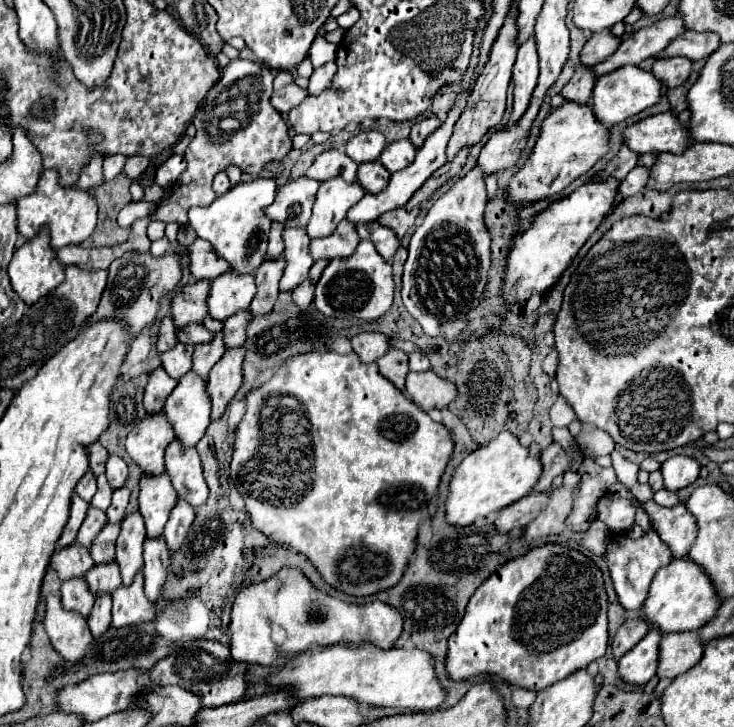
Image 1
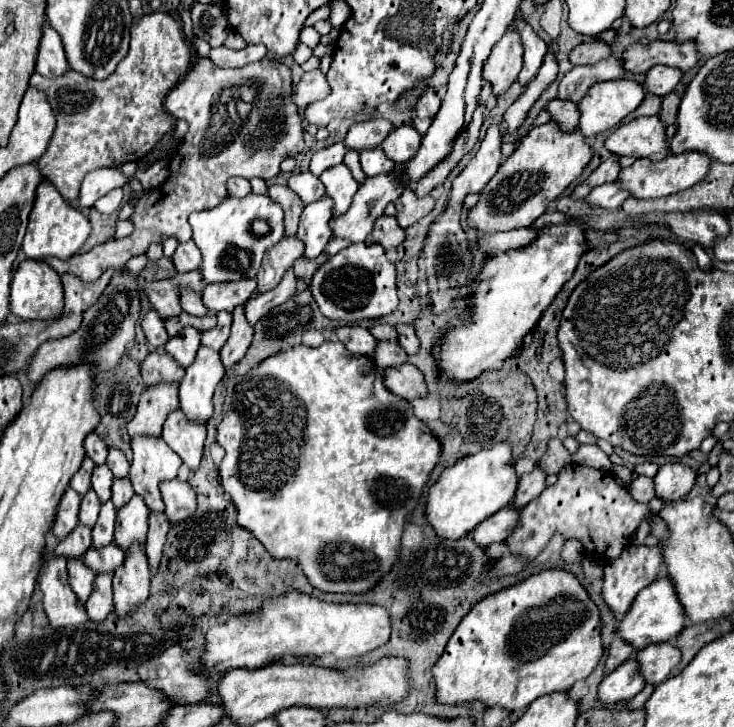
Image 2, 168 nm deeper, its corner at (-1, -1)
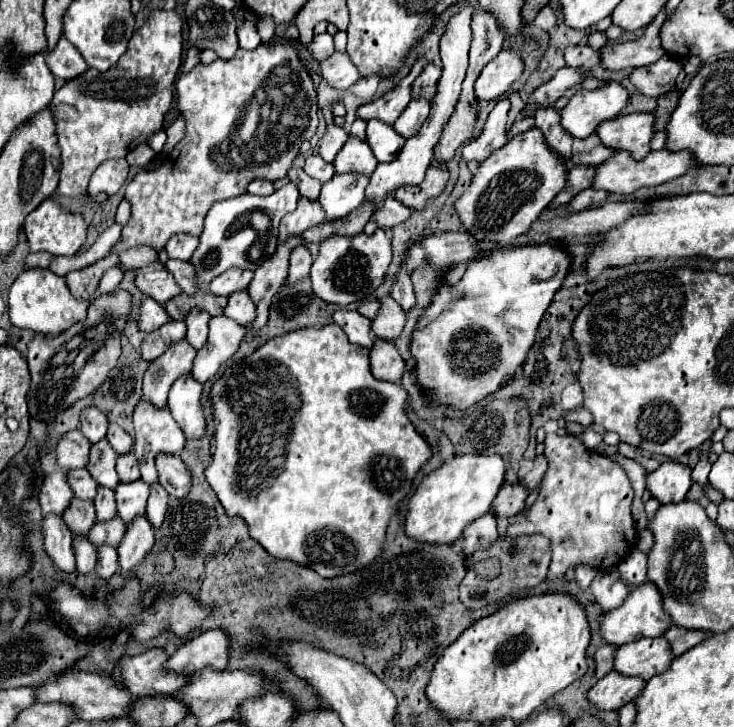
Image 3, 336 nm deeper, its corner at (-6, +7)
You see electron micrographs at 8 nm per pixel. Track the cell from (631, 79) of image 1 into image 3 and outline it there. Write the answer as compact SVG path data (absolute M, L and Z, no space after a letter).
M616 81L594 91L580 89L558 111L562 115L562 129L566 129L572 137L586 139L602 121L614 119L626 103L628 91Z

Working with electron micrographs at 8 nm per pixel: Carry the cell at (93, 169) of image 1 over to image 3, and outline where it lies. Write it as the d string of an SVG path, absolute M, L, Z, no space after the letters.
M110 159L104 161L92 175L90 185L88 185L88 193L108 193L108 195L116 195L120 191L120 187L124 185L128 177L128 163L122 159Z

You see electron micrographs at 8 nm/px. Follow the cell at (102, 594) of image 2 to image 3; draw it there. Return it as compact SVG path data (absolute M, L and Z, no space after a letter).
M100 545L98 547L98 565L96 575L102 579L110 579L118 571L118 553L112 545Z

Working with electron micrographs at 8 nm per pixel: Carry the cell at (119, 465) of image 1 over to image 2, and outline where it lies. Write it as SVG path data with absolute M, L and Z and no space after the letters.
M109 449L109 457L107 457L107 465L113 471L113 475L117 479L129 477L129 463L125 459L125 455L119 449Z

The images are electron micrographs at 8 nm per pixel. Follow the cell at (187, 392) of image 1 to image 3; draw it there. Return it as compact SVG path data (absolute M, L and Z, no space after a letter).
M224 315L212 317L208 341L194 359L194 367L192 367L194 379L198 379L200 383L206 383L208 379L212 379L218 367L236 353L246 331L248 329L244 325L238 325L236 321Z

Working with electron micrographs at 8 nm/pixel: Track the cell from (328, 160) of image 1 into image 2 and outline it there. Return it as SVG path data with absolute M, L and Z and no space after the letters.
M335 143L335 145L331 145L331 147L325 147L325 149L317 151L317 153L313 155L313 159L311 159L311 167L309 167L311 173L313 173L315 177L319 177L325 169L331 169L331 167L343 163L345 151L347 151L347 149L345 149L343 143Z

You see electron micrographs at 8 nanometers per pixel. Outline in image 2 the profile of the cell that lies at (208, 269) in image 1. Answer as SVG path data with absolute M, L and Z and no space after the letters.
M193 241L179 243L175 255L173 255L173 265L179 273L189 273L201 267L201 251Z

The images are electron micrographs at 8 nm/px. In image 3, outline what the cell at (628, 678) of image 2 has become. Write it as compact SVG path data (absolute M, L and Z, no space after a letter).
M610 671L588 691L588 701L602 711L618 711L622 705L634 701L642 687L644 681L638 677L624 677Z

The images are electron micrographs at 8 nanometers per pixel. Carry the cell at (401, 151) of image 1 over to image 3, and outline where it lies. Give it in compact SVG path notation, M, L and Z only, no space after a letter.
M412 99L410 105L402 111L398 121L394 123L394 129L398 133L402 133L402 137L410 139L414 133L418 133L418 129L426 121L428 113L430 113L430 101L426 101L426 99Z

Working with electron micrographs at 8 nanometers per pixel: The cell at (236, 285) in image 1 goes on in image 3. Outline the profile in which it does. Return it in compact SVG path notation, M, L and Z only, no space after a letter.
M228 269L226 273L218 275L214 281L210 281L210 285L206 287L210 293L214 295L232 295L234 291L240 291L240 289L246 289L250 285L250 279L252 279L252 271L248 269Z

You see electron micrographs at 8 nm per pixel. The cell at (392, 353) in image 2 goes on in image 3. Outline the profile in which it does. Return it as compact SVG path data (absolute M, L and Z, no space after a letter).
M386 295L380 299L380 309L372 321L372 333L376 337L392 341L394 337L400 335L402 327L406 323L406 313L404 309L392 299L392 295Z

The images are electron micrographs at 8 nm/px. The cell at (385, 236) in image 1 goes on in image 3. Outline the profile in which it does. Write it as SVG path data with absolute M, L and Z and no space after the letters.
M389 195L382 206L373 213L373 219L379 227L390 229L398 223L404 223L411 215L411 210L398 201L393 195Z

